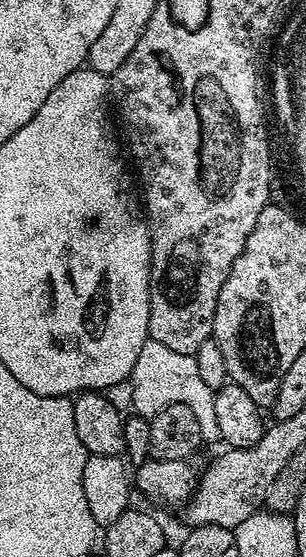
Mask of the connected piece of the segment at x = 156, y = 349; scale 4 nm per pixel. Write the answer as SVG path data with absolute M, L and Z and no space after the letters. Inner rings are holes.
M149 338L140 346L140 358L136 358L136 366L132 366L129 379L132 386L133 411L139 416L153 418L162 408L173 404L188 406L200 425L200 434L207 445L217 445L220 441L220 426L216 422L215 389L209 388L200 378L200 373L193 356L179 354L161 342Z

